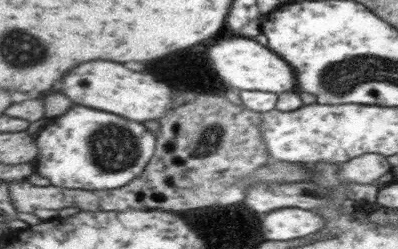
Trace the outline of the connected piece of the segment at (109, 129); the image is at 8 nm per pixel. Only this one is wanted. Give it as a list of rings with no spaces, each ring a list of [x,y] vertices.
[[[71,107],[67,113],[46,121],[45,127],[37,134],[40,156],[37,157],[35,172],[45,179],[51,179],[51,185],[65,189],[115,189],[123,188],[141,176],[143,167],[151,163],[155,155],[155,135],[149,133],[142,123],[131,121],[126,117],[87,109],[87,107]]]

